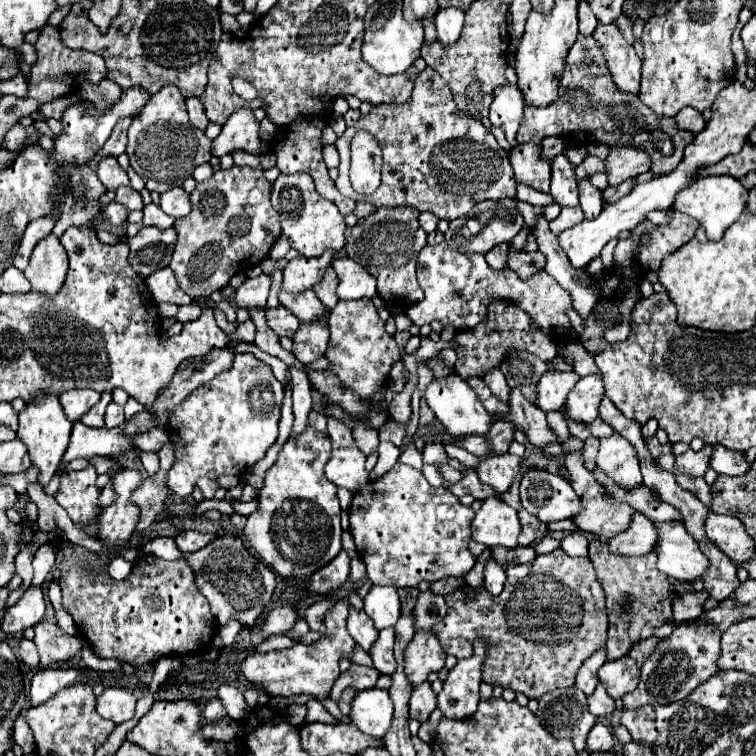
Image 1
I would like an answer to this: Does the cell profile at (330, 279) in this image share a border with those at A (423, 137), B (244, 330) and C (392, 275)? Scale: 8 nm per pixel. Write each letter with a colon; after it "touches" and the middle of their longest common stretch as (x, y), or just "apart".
A: apart
B: apart
C: apart

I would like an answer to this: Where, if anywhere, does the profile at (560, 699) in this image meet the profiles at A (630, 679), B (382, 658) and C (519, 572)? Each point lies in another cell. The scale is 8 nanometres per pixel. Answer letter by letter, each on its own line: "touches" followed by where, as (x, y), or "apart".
A: apart
B: apart
C: touches (556, 689)

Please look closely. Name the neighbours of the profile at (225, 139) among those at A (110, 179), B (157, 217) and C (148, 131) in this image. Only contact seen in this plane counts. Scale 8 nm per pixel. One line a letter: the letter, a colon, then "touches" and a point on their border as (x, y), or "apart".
A: apart
B: apart
C: touches (211, 147)

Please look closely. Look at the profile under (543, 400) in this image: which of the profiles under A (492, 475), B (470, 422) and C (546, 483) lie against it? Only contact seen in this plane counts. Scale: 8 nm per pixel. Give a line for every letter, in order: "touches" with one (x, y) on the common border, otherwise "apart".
A: apart
B: apart
C: apart

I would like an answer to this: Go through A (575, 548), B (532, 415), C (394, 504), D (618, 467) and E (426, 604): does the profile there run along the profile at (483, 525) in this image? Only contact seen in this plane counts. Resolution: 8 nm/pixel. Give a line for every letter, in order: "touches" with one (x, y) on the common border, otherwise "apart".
A: apart
B: apart
C: touches (470, 527)
D: apart
E: apart

